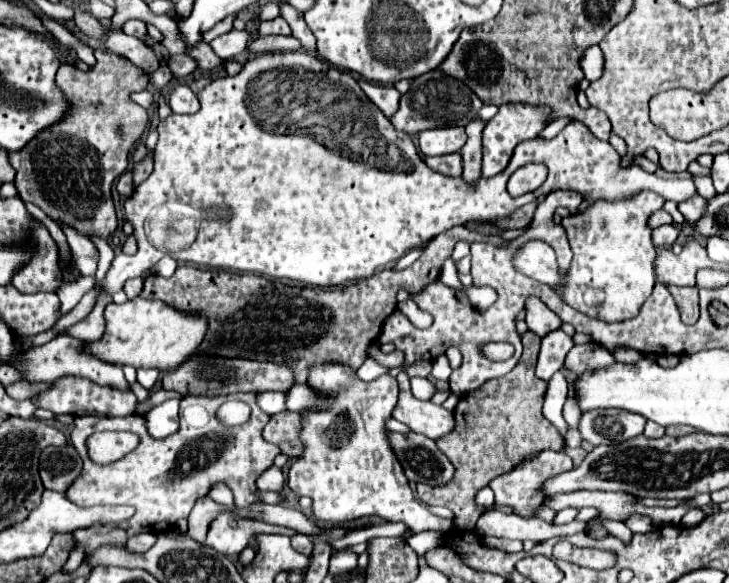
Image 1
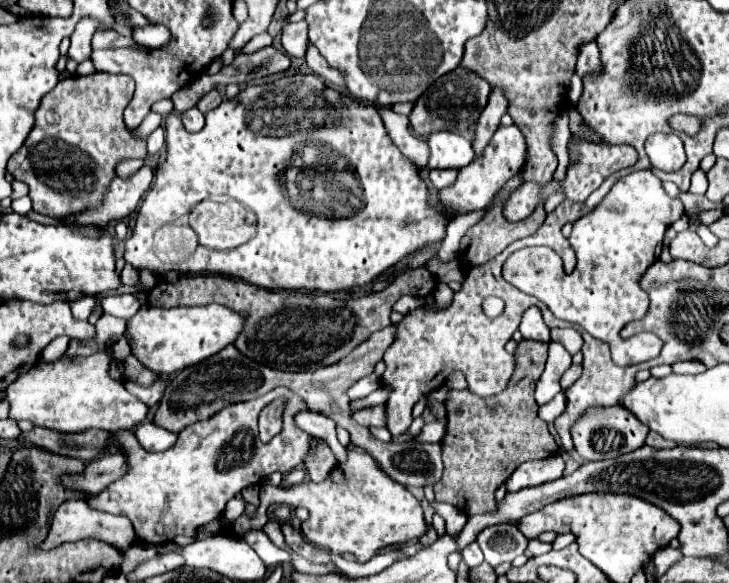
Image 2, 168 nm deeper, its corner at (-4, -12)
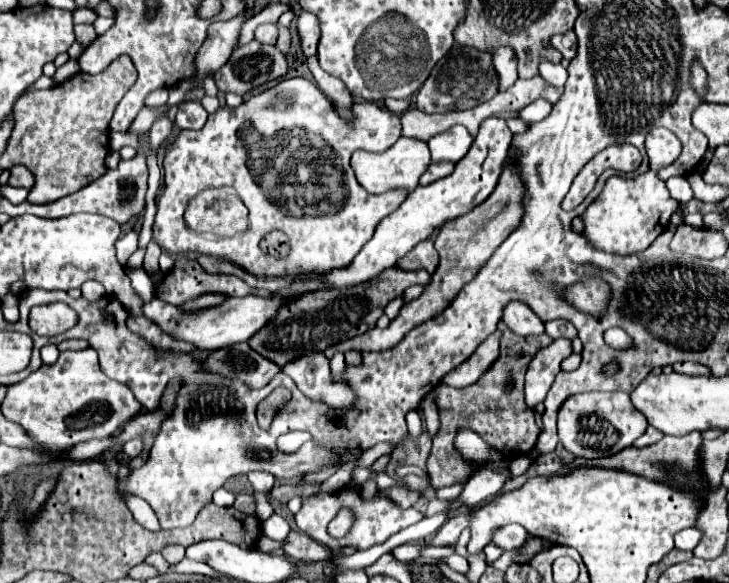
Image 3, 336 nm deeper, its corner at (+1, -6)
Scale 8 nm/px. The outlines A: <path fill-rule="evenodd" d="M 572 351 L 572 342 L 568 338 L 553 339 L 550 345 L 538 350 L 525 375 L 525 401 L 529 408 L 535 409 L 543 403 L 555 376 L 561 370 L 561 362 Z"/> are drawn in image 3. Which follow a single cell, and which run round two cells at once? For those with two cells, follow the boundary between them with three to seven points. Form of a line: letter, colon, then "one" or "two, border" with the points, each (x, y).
A: one

